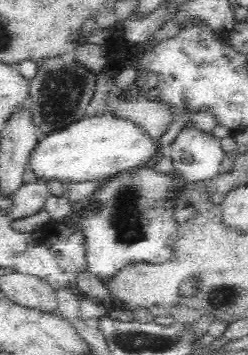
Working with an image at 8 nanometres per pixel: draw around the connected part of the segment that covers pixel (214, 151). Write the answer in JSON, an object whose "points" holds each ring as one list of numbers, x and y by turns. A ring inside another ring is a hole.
{"points":[[188,127,168,150,175,170,189,183,209,180,222,172,224,151,220,140]]}

